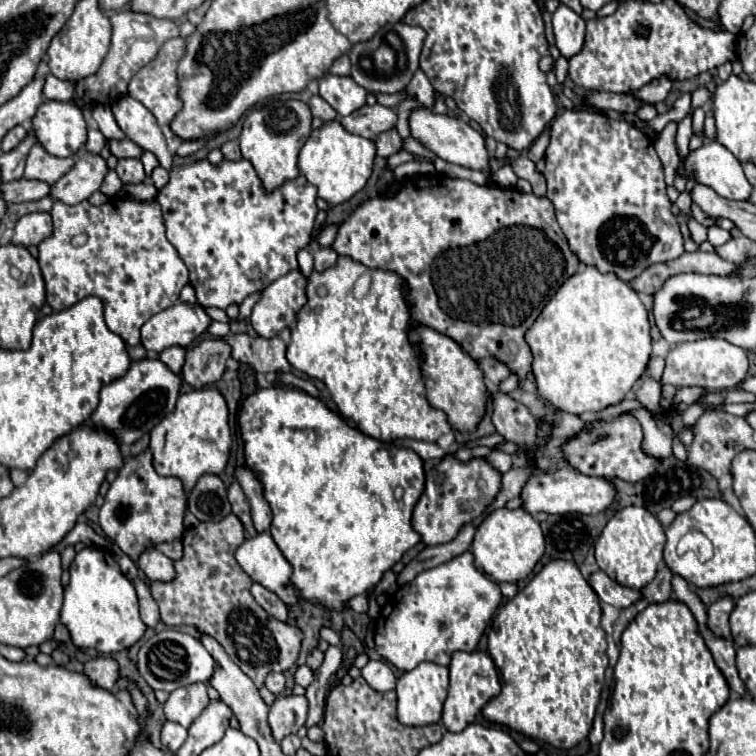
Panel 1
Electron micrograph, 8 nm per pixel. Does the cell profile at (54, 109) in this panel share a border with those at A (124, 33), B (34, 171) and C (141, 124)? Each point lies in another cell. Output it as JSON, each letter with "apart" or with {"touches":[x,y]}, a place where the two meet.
{"A":{"touches":[78,106]},"B":{"touches":[50,153]},"C":"apart"}

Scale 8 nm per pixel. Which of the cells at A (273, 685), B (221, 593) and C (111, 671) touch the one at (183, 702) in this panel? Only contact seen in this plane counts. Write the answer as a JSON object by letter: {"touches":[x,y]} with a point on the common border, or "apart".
{"A":"apart","B":"apart","C":"apart"}

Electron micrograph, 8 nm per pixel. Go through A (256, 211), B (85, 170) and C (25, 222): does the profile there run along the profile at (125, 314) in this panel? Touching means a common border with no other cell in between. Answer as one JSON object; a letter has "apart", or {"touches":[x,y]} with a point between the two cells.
{"A":{"touches":[170,241]},"B":{"touches":[69,204]},"C":{"touches":[51,230]}}

